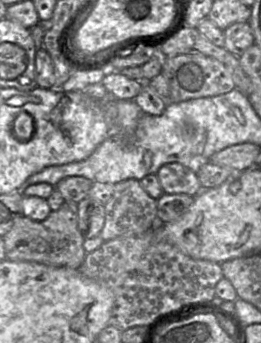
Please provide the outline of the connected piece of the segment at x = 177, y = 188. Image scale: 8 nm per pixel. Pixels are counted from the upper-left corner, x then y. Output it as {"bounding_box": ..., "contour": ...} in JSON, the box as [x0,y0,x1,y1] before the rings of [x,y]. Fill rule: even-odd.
{"bounding_box":[156,163,204,196],"contour":[[[168,163],[156,173],[165,194],[188,194],[196,196],[204,190],[197,175],[180,163]]]}

